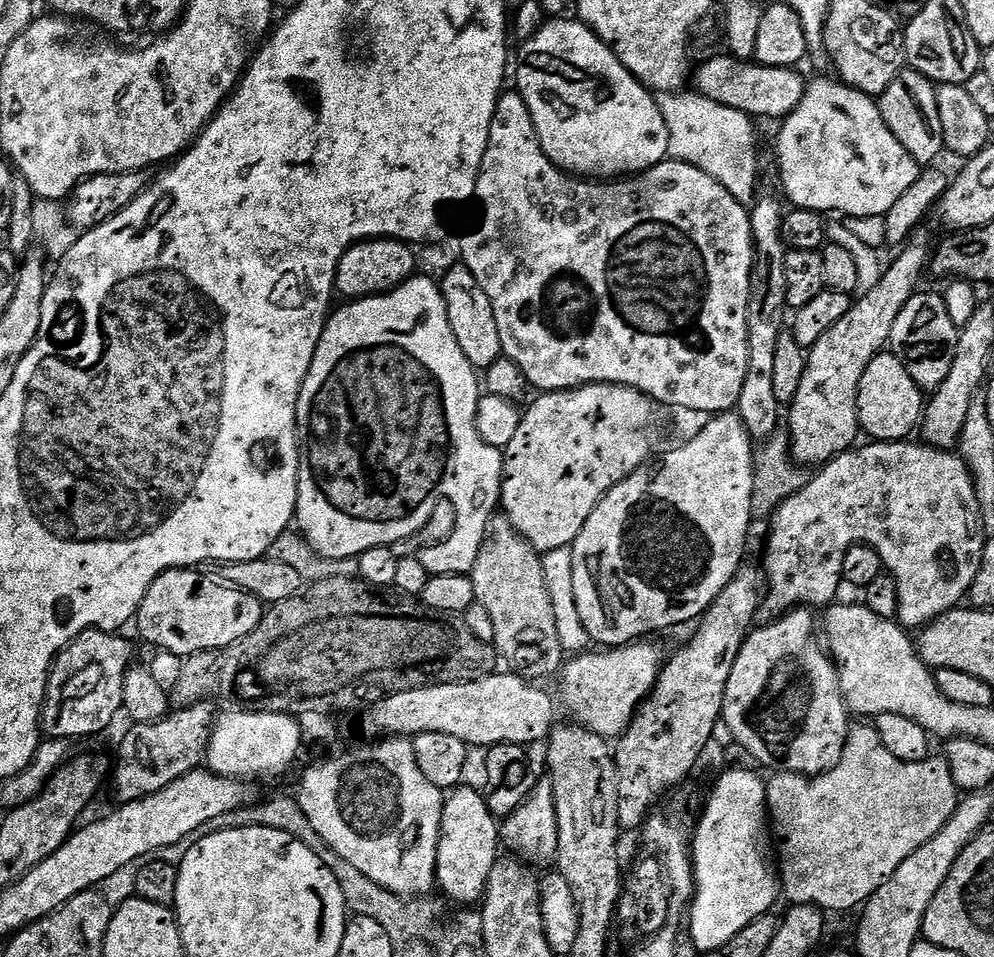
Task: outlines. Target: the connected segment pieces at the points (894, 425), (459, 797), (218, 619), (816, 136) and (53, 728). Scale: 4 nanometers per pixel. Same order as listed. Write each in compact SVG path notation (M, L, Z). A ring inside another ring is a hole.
M885 350L875 356L862 374L860 389L856 395L856 413L861 429L869 432L873 441L908 440L912 427L921 423L926 407L926 396L920 393L917 377L908 373L908 367L900 357Z
M464 787L451 789L444 802L436 851L436 884L460 906L472 906L484 895L490 870L494 870L494 862L498 859L496 847L501 847L502 832L497 817L488 809L487 799L474 789Z
M171 568L148 587L146 598L136 611L134 624L157 649L182 657L196 652L225 648L257 628L264 613L263 601L231 584L203 576L192 568Z
M839 79L816 80L805 87L802 102L798 102L789 116L779 125L780 137L776 140L776 156L780 159L780 180L792 208L805 208L811 212L829 214L841 212L841 217L885 217L888 211L914 186L922 168L890 134L882 118L877 101L850 88Z
M90 628L76 640L70 641L52 662L52 673L48 675L48 689L44 695L42 728L49 737L92 736L112 724L124 707L124 673L133 667L132 648L116 632L105 632Z

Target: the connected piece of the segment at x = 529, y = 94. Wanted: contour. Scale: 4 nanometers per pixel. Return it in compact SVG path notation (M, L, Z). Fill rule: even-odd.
M549 19L535 34L523 41L515 87L530 110L542 150L559 168L580 178L611 182L647 172L669 159L668 127L663 107L621 62L612 49L579 19Z

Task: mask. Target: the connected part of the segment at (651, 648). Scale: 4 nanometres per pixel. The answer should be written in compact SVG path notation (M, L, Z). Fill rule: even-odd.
M633 642L609 647L607 650L585 650L573 655L571 659L563 665L559 673L560 696L564 699L564 704L568 707L568 712L577 725L583 725L592 732L596 732L605 738L619 738L624 735L624 731L631 726L633 717L636 716L640 705L647 700L652 689L656 686L656 679L660 677L662 667L662 656L652 642Z

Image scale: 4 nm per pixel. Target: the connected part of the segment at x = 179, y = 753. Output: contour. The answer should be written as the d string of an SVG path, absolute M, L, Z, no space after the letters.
M208 702L195 704L189 708L178 708L169 711L167 717L163 720L146 722L145 724L133 723L132 729L124 736L124 741L120 744L120 757L114 760L114 774L112 784L116 787L117 801L120 804L129 804L135 800L146 798L182 778L187 772L197 771L205 763L208 755L208 743L212 737L212 730L216 727L218 719L217 713L212 713L213 705Z

